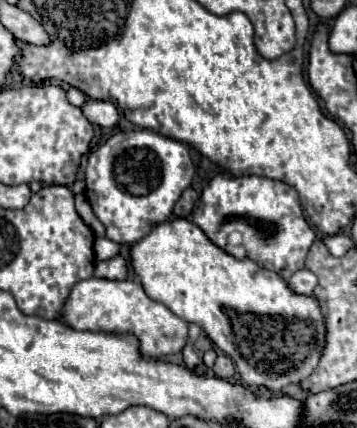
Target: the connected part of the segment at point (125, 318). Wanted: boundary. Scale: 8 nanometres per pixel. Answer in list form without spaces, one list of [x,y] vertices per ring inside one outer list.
[[[84,279],[78,281],[64,307],[60,311],[64,323],[76,331],[94,331],[94,333],[116,333],[116,335],[134,335],[138,339],[138,351],[142,357],[162,357],[182,351],[188,339],[188,323],[176,317],[166,305],[152,301],[142,285],[134,279],[110,281],[110,279]]]

